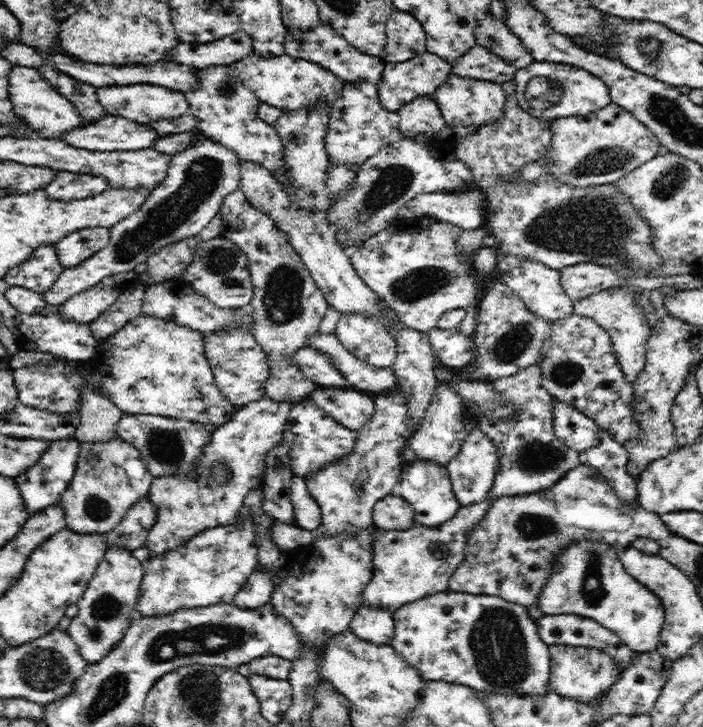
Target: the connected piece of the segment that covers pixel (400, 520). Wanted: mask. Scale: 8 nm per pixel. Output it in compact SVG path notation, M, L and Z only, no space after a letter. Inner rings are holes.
M392 494L379 500L373 510L374 526L384 530L406 530L415 524L414 517L411 504Z

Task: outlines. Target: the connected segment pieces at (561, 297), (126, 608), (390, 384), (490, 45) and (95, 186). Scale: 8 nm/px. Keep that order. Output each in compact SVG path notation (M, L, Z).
M524 259L520 267L515 267L506 273L500 273L499 281L513 289L513 291L524 301L526 308L532 314L547 318L548 320L558 320L558 318L570 316L573 313L573 301L564 292L560 282L560 272L548 268L542 263Z
M118 546L108 547L82 598L76 604L76 616L71 618L70 626L66 628L68 635L78 645L78 653L88 664L104 658L122 640L130 626L143 576L142 562L132 556L131 551Z
M335 334L313 335L308 340L307 347L328 355L351 388L376 396L397 387L397 378L392 368L376 368L373 364L360 360L344 348Z
M491 11L476 26L476 44L492 51L517 69L530 66L535 60L522 45L522 41L510 32L502 19L496 19Z
M64 170L57 171L54 180L46 185L45 191L54 200L70 202L97 196L108 187L107 180L101 176Z

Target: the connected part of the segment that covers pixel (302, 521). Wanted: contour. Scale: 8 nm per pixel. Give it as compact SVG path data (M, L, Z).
M294 475L291 483L291 503L295 522L300 528L315 532L321 527L321 508L306 489L304 477Z

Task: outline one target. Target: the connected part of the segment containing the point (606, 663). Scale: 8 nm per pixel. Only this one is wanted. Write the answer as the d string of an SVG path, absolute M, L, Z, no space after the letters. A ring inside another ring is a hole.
M564 644L549 646L550 657L550 689L560 696L570 697L574 700L590 705L596 709L602 696L620 679L620 669L614 659L600 649L590 647L571 647Z

